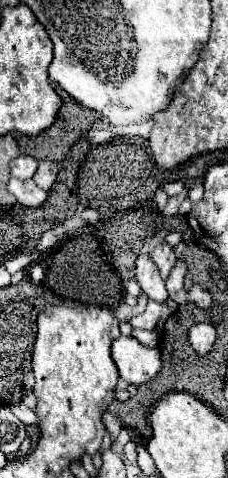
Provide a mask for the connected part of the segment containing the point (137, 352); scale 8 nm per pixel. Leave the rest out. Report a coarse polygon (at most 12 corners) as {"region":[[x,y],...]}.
{"region":[[134,337],[112,343],[120,377],[150,381],[162,365],[158,347]]}

